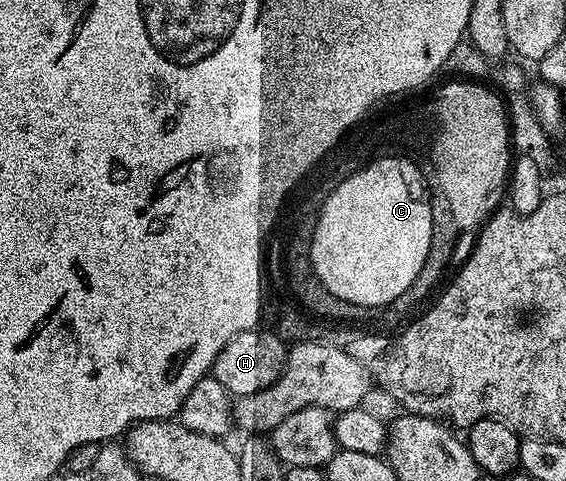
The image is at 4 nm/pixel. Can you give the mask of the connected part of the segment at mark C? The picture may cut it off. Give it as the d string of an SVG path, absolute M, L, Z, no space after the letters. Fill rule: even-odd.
M402 158L397 163L379 163L378 166L368 171L358 173L356 180L348 179L348 184L341 188L341 191L336 196L333 196L330 205L324 207L322 226L316 230L310 245L310 257L314 265L314 273L319 273L324 278L324 282L331 285L332 291L338 293L338 298L353 308L384 307L387 303L394 302L395 299L403 300L406 296L404 289L406 281L413 274L422 273L422 265L424 264L422 253L428 251L428 234L432 232L432 205L428 197L425 176L422 174L421 168L419 166L416 168L415 165L417 164L413 160L404 160Z

